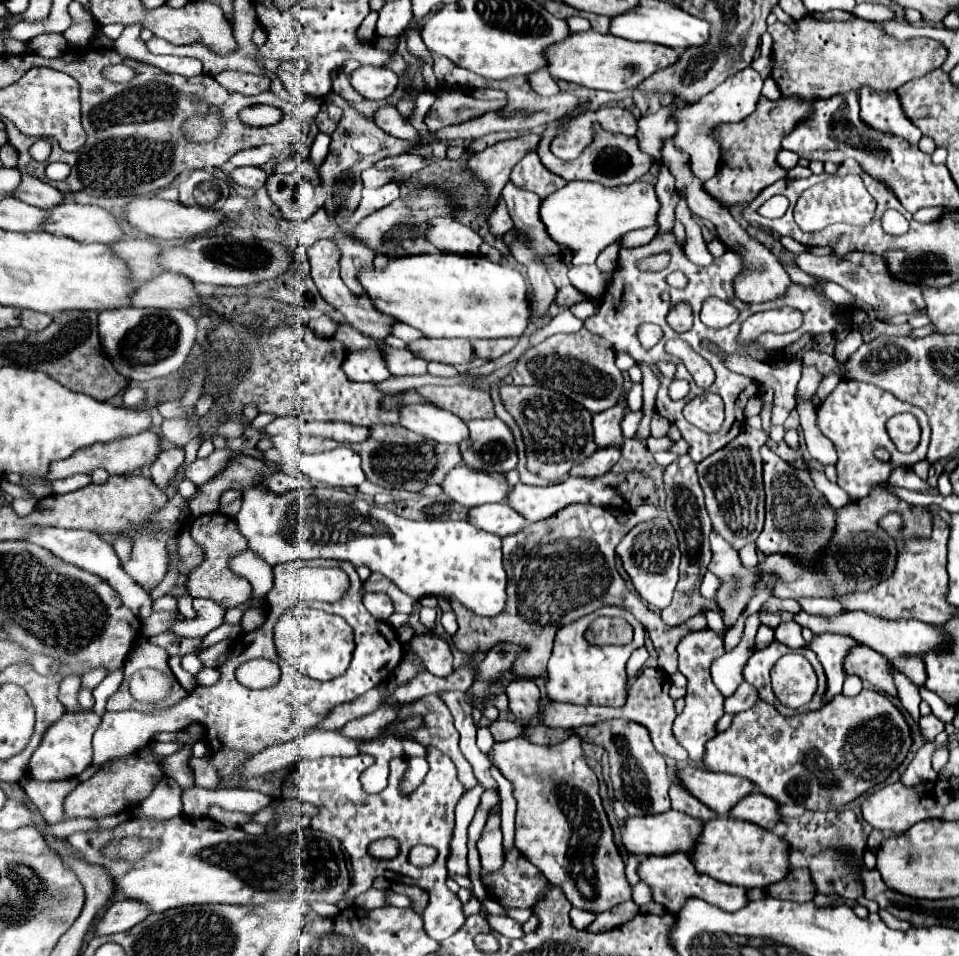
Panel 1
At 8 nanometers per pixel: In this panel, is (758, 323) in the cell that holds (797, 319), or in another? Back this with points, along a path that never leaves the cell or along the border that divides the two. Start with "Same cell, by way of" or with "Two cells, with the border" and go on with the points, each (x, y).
Same cell, by way of (777, 319)

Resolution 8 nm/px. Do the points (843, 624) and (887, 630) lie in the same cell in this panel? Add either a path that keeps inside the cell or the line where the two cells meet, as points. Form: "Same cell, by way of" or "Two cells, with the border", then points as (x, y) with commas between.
Same cell, by way of (865, 626)

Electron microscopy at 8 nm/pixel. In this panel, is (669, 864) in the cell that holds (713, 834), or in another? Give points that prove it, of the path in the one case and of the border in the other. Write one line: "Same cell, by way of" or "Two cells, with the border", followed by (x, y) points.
Two cells, with the border (690, 851), (694, 865), (700, 873), (710, 875), (711, 878), (729, 883), (730, 885), (749, 889)

